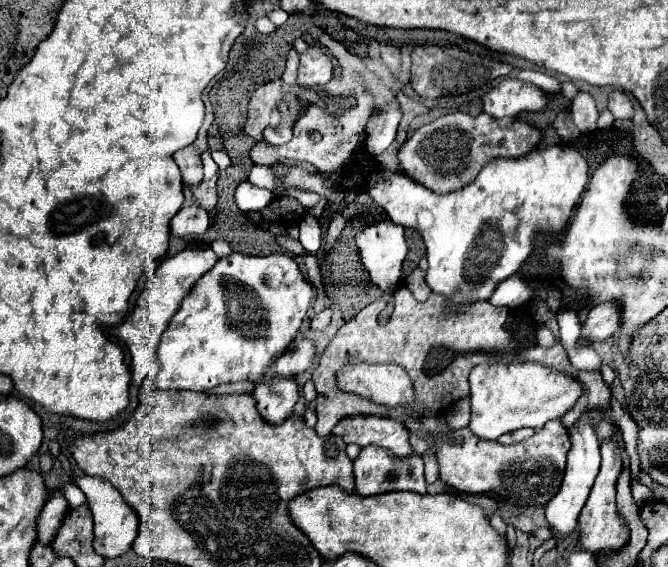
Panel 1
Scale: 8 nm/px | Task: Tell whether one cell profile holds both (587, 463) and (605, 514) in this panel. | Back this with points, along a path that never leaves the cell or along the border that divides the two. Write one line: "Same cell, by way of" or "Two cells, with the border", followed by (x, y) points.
Two cells, with the border (578, 526), (580, 512), (585, 506), (589, 493), (592, 491), (594, 482), (599, 474), (601, 466), (601, 441)

